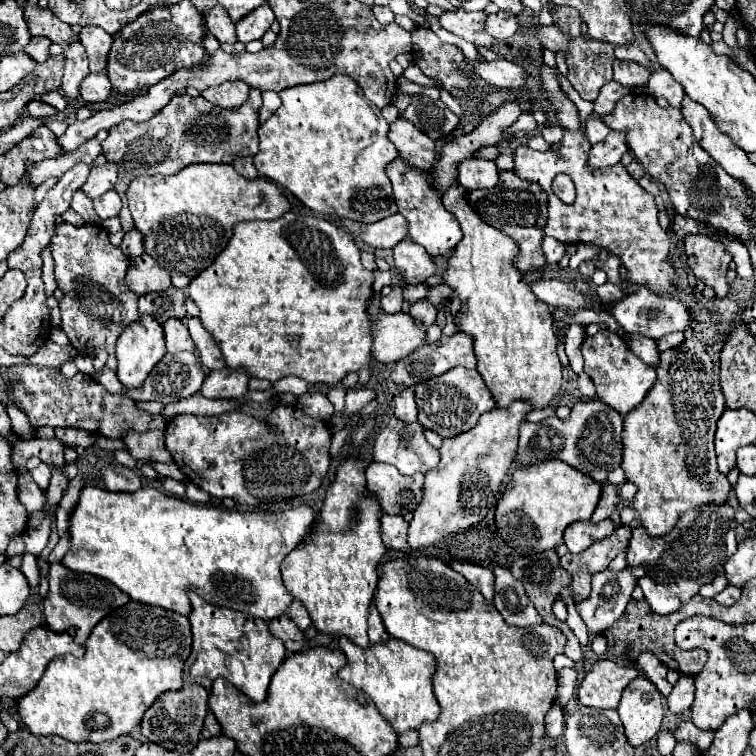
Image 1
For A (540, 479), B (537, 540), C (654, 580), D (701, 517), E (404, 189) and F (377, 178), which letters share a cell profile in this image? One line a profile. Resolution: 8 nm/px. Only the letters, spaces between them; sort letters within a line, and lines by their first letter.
A B
C D
E
F

